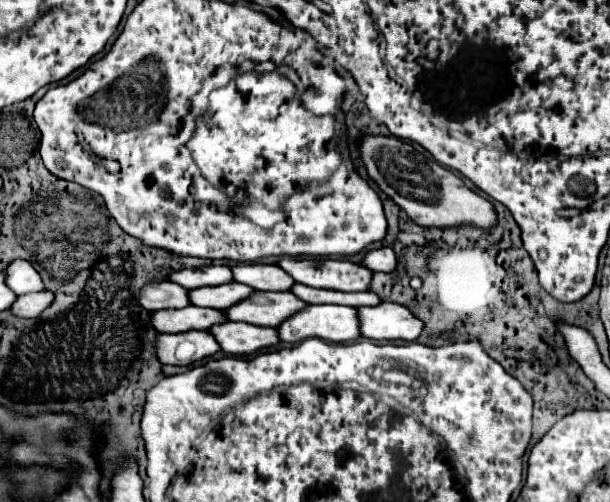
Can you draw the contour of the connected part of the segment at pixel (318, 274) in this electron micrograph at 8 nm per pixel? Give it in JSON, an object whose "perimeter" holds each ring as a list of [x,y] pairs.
{"perimeter":[[[281,258],[279,266],[287,270],[299,284],[313,288],[329,288],[341,292],[361,292],[369,290],[373,272],[363,264],[353,264],[349,260],[293,260]]]}

